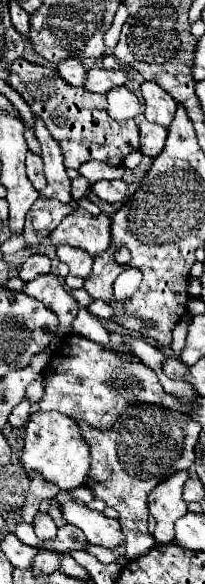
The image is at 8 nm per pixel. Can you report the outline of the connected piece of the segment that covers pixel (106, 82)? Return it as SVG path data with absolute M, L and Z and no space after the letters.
M103 69L89 71L85 89L97 91L97 93L107 93L107 91L111 91L113 87L125 85L127 79L129 79L127 75L129 75L129 73L127 73L125 69L119 69L119 71L103 71Z

